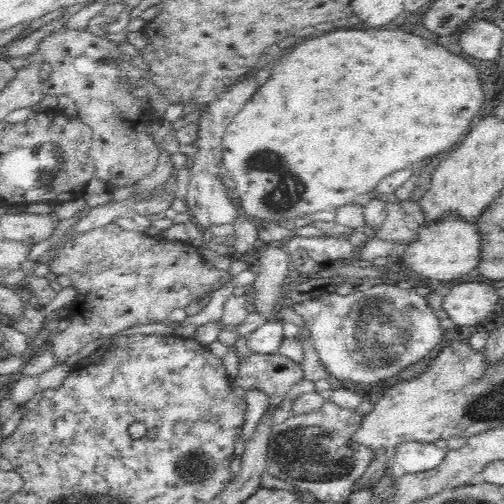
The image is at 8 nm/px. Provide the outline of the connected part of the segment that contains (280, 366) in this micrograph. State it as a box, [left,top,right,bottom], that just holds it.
[235,352,304,410]

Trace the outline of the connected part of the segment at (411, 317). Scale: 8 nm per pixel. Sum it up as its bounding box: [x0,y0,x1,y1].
[291,281,445,387]

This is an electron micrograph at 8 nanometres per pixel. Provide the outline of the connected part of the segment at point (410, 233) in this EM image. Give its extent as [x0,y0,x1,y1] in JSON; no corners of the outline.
[371,201,422,247]

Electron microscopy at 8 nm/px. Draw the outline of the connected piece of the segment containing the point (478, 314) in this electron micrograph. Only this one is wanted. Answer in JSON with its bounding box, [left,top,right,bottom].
[443,281,498,326]

